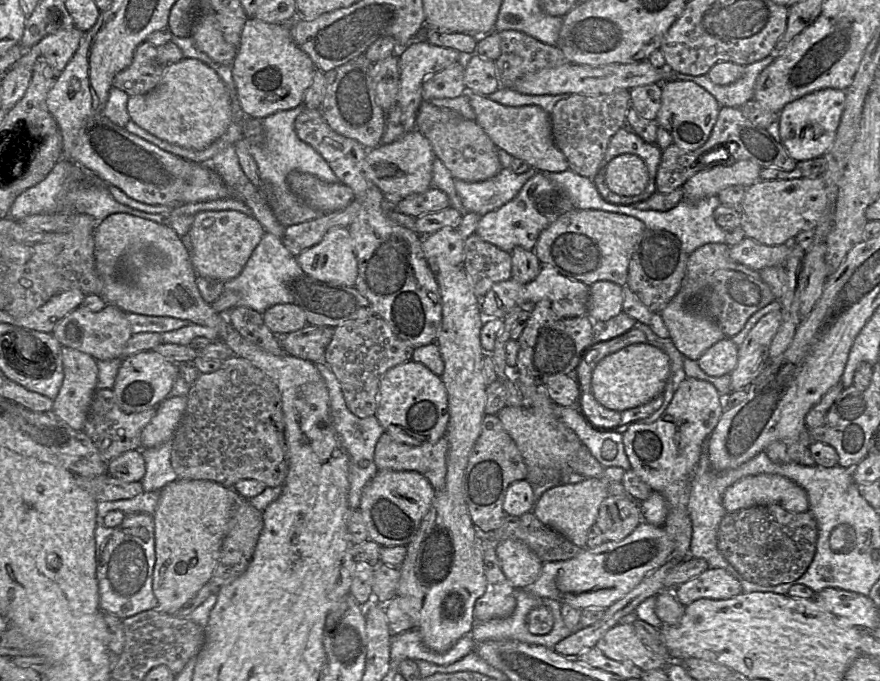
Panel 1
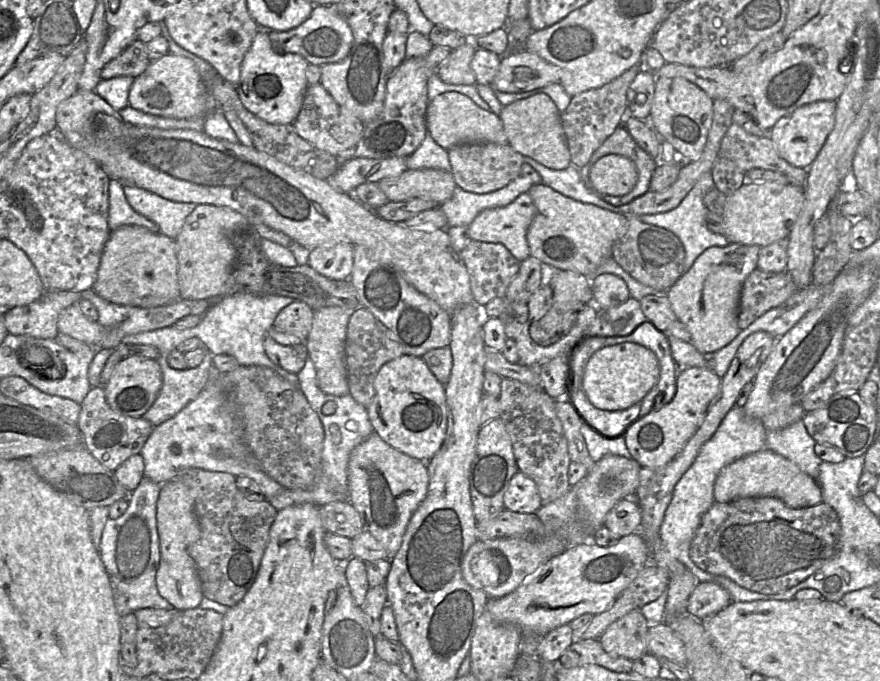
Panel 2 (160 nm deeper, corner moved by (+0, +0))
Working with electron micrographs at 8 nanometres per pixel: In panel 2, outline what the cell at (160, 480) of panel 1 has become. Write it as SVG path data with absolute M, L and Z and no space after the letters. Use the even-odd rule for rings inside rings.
M212 365L208 382L199 395L175 416L154 427L140 452L144 460L144 476L161 485L188 468L245 476L260 486L265 500L269 502L285 488L257 466L245 443L243 425L235 405L217 387L215 378L220 374ZM173 445L179 446L178 455L171 452Z

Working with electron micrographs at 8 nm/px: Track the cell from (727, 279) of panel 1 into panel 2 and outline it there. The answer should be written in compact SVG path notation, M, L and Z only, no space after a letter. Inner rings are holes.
M755 268L742 286L739 328L746 329L767 311L782 305L796 291L797 287L786 270L773 273Z

